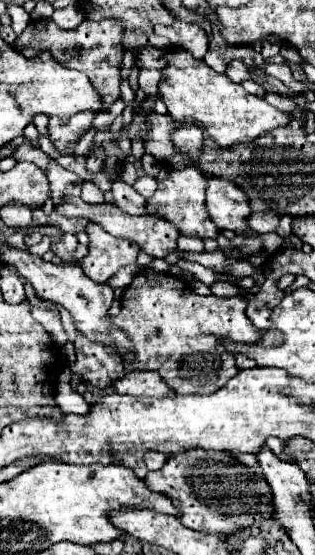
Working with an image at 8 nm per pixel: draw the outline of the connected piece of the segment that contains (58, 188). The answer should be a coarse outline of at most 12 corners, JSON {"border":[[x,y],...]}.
{"border":[[50,158],[46,176],[54,204],[80,196],[80,176]]}

